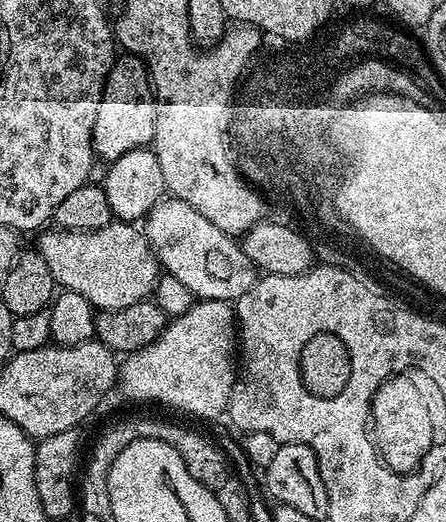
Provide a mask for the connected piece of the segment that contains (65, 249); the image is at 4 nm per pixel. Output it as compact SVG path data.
M112 219L107 225L93 230L51 227L40 232L38 237L37 252L45 259L49 271L53 271L56 286L60 290L68 289L77 291L77 295L85 295L85 299L89 299L96 311L129 307L133 303L150 298L155 292L155 283L161 276L159 260L151 250L151 244L147 242L142 228L134 224Z

